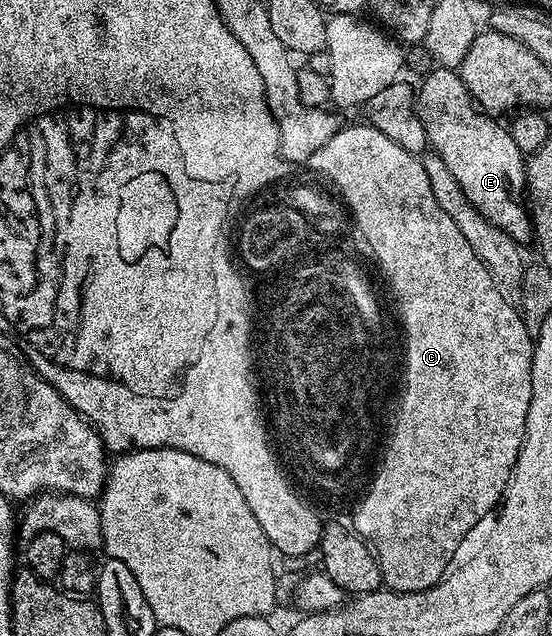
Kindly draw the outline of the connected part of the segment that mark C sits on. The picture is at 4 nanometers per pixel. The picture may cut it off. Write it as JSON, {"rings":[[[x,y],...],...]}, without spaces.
{"rings":[[[369,123],[361,124],[362,125],[350,125],[347,129],[346,126],[339,128],[338,132],[332,135],[332,139],[328,139],[328,143],[324,143],[324,147],[320,147],[320,151],[316,151],[310,156],[308,165],[309,168],[314,168],[311,170],[313,170],[315,174],[321,175],[331,186],[333,186],[336,190],[337,196],[344,202],[349,216],[352,218],[353,224],[356,226],[357,232],[358,229],[362,232],[362,237],[366,240],[367,247],[374,252],[374,257],[378,260],[378,265],[382,268],[382,273],[386,276],[386,281],[390,284],[391,291],[394,292],[394,301],[398,304],[398,317],[402,320],[402,324],[400,325],[401,336],[403,337],[407,335],[407,333],[410,333],[410,389],[406,389],[406,405],[402,405],[402,421],[398,421],[398,433],[394,433],[394,445],[390,445],[390,457],[386,457],[386,469],[382,469],[382,477],[378,477],[378,485],[374,485],[374,493],[370,493],[370,497],[362,493],[360,500],[358,501],[359,505],[354,509],[354,529],[358,532],[355,534],[357,534],[361,540],[365,541],[366,544],[374,550],[374,556],[378,558],[378,566],[382,572],[383,586],[395,593],[415,593],[416,591],[430,589],[446,576],[448,570],[451,568],[452,562],[450,562],[450,560],[453,559],[454,552],[458,549],[458,544],[469,535],[470,529],[476,528],[477,525],[481,523],[482,517],[488,516],[490,512],[493,514],[496,506],[503,500],[506,492],[506,484],[510,478],[510,471],[516,463],[518,452],[522,446],[522,440],[526,434],[528,407],[530,406],[530,400],[532,399],[532,363],[534,362],[535,338],[526,330],[526,324],[523,323],[522,315],[518,312],[517,308],[506,303],[503,296],[496,291],[488,267],[477,257],[476,252],[474,252],[472,247],[468,245],[467,240],[464,239],[464,236],[462,236],[459,228],[456,227],[452,219],[441,210],[439,203],[436,201],[436,198],[432,193],[432,185],[428,181],[428,175],[425,174],[423,162],[419,160],[415,154],[404,151],[404,147],[400,147],[400,143],[392,143],[392,139],[388,139],[388,135],[384,135],[384,131],[376,131],[376,127],[372,127]]]}

